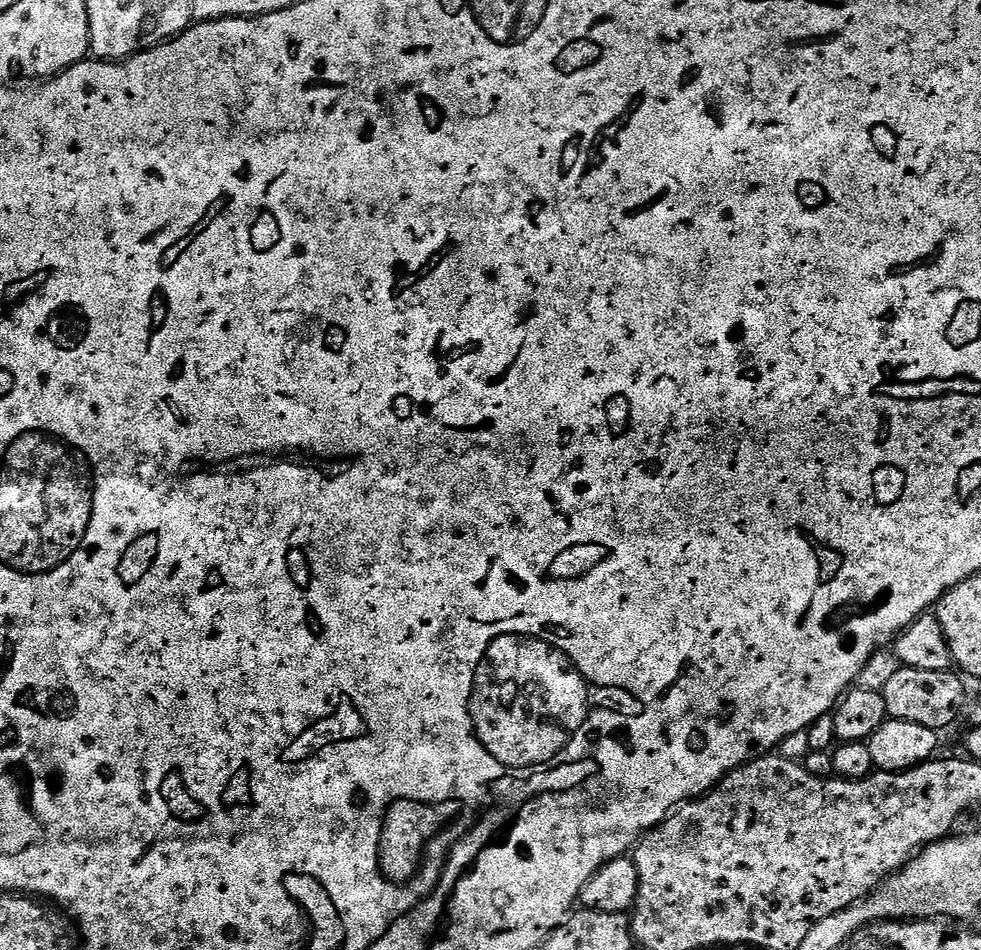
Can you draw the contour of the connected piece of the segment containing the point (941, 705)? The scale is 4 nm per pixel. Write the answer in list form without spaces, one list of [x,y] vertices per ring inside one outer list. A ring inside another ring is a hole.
[[[899,667],[883,689],[889,717],[902,722],[914,722],[914,726],[926,726],[938,734],[943,733],[943,728],[950,727],[964,708],[964,684],[959,678],[952,670],[935,672]]]

